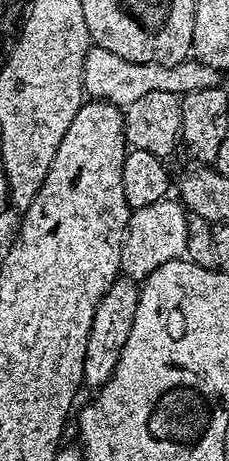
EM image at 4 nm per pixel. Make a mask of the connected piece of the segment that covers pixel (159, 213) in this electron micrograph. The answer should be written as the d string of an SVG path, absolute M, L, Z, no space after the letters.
M166 197L155 205L138 207L129 216L125 225L125 238L120 246L120 270L124 278L144 281L150 271L172 259L182 258L186 254L185 246L189 243L189 223L185 220L187 211L180 202Z

